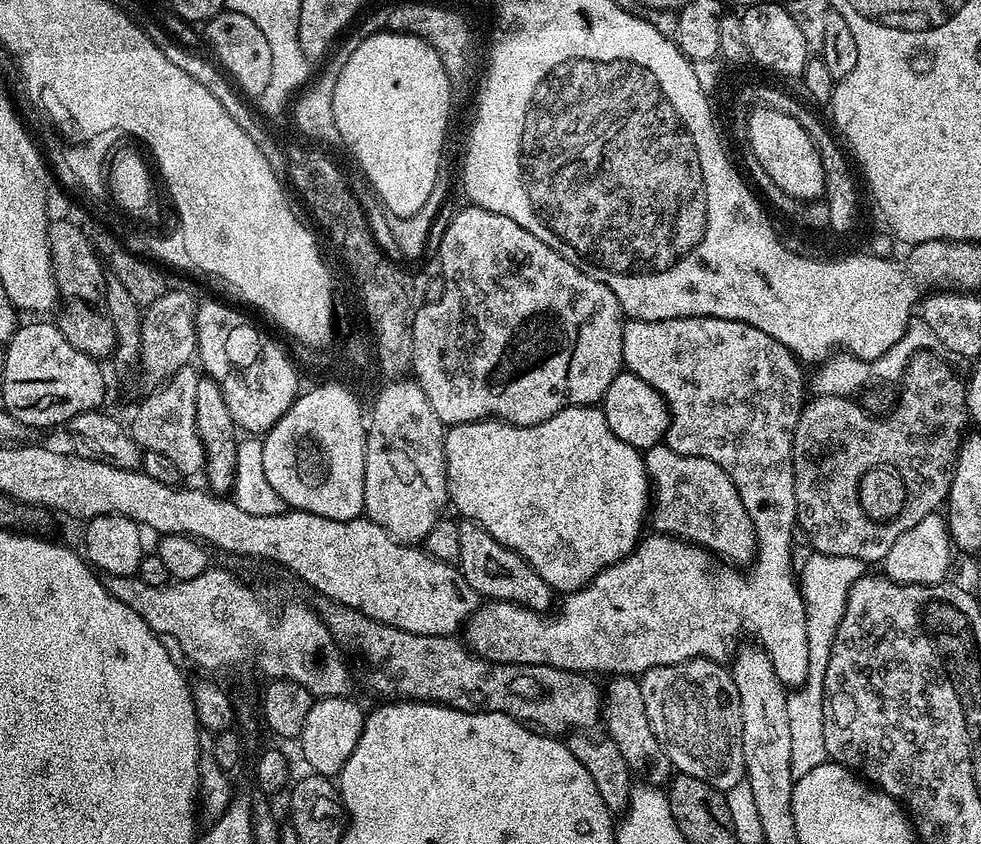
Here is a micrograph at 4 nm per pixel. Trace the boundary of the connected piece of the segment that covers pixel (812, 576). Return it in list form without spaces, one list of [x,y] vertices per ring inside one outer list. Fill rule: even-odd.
[[[813,551],[798,568],[798,583],[804,596],[806,610],[806,638],[808,639],[808,678],[795,690],[787,693],[788,717],[790,718],[790,758],[796,756],[796,770],[793,777],[810,774],[814,766],[822,766],[828,760],[826,742],[822,734],[824,721],[824,675],[832,644],[836,641],[836,627],[844,616],[848,591],[853,582],[865,575],[866,565],[862,560],[827,556]]]

